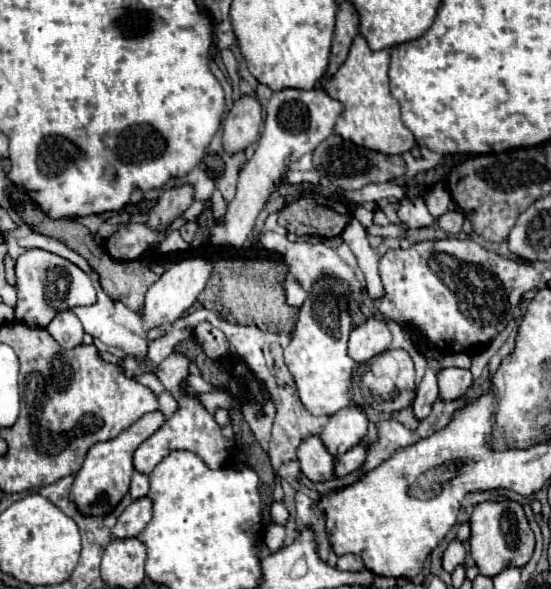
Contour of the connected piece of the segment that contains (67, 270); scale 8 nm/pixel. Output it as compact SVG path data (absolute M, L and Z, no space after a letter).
M38 248L26 250L16 260L16 290L16 320L34 328L46 328L58 310L70 310L74 306L88 306L96 302L96 290L86 272L60 256Z

